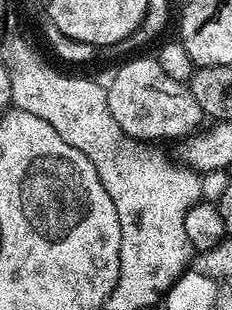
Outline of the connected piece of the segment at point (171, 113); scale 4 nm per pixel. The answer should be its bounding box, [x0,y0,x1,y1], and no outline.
[107,57,206,141]

